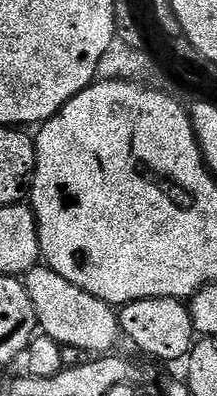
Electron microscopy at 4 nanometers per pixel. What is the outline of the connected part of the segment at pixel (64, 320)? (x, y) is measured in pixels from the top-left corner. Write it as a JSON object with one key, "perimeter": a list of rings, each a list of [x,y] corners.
{"perimeter":[[[38,265],[26,271],[23,282],[27,289],[27,297],[31,297],[31,305],[35,305],[37,326],[44,334],[49,335],[62,347],[75,345],[84,351],[109,353],[119,340],[119,324],[117,311],[99,297],[79,289],[79,285],[71,285],[67,277],[59,277],[49,267]]]}

